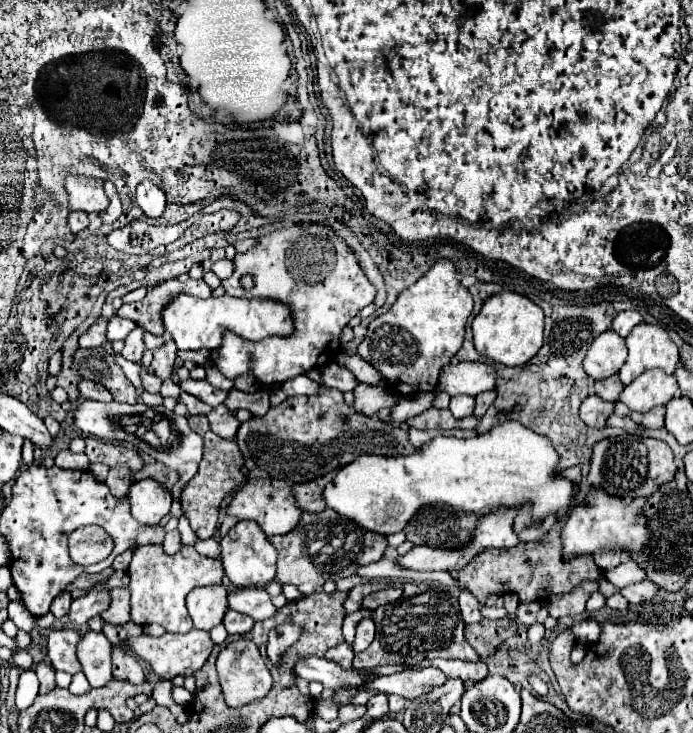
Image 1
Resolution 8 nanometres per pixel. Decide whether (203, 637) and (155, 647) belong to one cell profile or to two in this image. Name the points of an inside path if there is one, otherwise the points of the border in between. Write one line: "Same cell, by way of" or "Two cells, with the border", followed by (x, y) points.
Same cell, by way of (193, 637), (165, 657)

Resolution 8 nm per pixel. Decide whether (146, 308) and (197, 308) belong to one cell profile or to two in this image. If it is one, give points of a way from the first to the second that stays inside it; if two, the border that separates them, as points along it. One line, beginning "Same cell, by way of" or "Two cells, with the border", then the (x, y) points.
Two cells, with the border (166, 335), (162, 314), (167, 303), (171, 302), (171, 299), (176, 298), (180, 294), (191, 294), (203, 299), (209, 298), (211, 295)

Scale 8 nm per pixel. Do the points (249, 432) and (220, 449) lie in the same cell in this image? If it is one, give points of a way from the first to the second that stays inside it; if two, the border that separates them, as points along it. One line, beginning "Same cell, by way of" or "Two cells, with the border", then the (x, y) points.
Two cells, with the border (235, 439), (235, 441), (238, 443), (242, 456), (245, 458)

